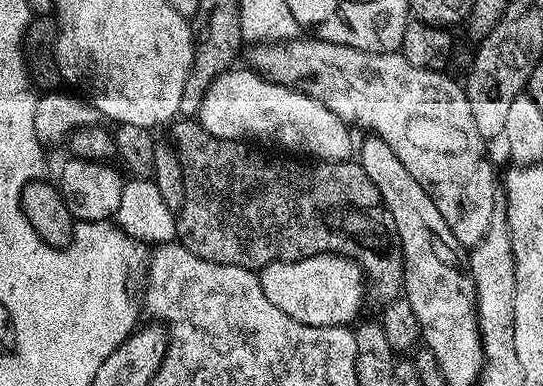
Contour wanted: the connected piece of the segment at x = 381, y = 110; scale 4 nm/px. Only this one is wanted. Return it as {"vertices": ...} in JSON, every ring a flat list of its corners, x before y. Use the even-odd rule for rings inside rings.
{"vertices":[[306,35,295,40,251,44,249,49,249,68,259,73,261,77,267,77,269,81,275,81,281,85,289,85,297,93,303,93,312,99,316,99,316,103,324,103,324,107,328,107,328,111,332,111,332,115,339,117,345,125,349,125,355,130,366,129,362,131,384,139,384,143,388,143,388,147,392,147,392,151,396,151,396,159,400,159,400,163,404,163,404,167,408,167,408,171,412,171,415,179,422,184,424,191,428,191,432,203,436,203,436,211,440,211,440,215,444,215,444,223,448,223,452,235,456,235,459,246,473,247,479,245,486,238,486,232,496,212,496,206,494,206,494,165,490,162,489,155,486,154,488,142,482,138,480,131,476,131,476,119,472,119,472,103,468,103,468,95,461,80,453,81,448,75,449,72,446,71,412,67,412,63,408,63,408,59,404,59,401,52,398,51,393,53,369,53,368,51,360,51,356,47,344,47,340,43,319,41,313,35]]}

